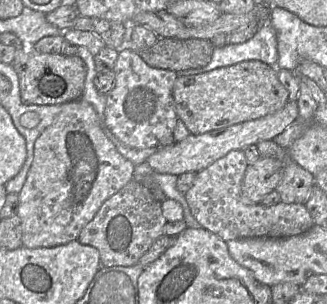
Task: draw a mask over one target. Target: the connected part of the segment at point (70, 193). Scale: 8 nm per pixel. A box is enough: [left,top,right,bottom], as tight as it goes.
[17,99,135,248]

